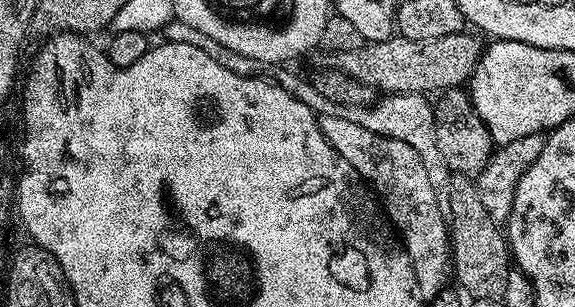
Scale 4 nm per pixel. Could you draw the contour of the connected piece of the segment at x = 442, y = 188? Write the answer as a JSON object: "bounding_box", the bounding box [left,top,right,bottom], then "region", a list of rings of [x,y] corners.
{"bounding_box":[308,92,452,218],"region":[[[314,92],[308,103],[319,117],[331,116],[344,118],[348,122],[356,122],[376,134],[384,134],[396,138],[400,142],[408,142],[416,154],[420,154],[420,162],[424,162],[424,170],[432,181],[432,190],[436,190],[436,202],[440,206],[440,214],[449,218],[452,214],[450,205],[450,167],[440,158],[440,146],[436,146],[436,130],[434,129],[434,104],[421,92],[404,92],[386,94],[368,104],[360,106],[344,106],[340,102],[332,102],[332,98],[324,98],[324,94]]]}

